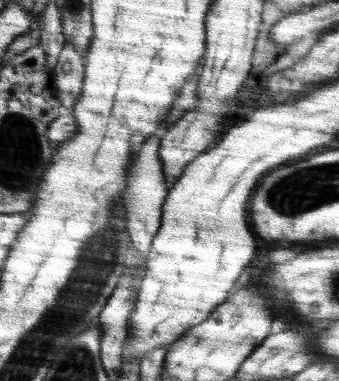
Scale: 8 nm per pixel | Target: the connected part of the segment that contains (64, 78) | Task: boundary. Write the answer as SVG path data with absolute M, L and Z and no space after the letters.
M67 44L54 71L65 107L73 109L81 100L86 68L86 59L79 54L79 50L73 44Z

